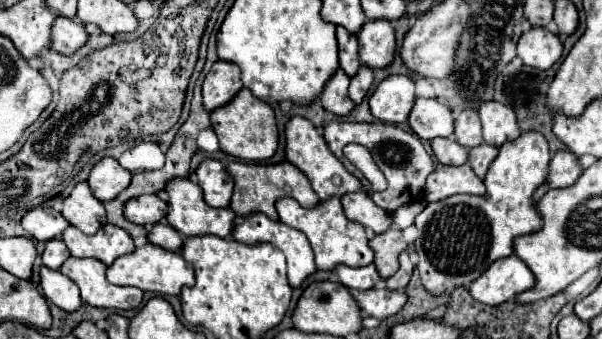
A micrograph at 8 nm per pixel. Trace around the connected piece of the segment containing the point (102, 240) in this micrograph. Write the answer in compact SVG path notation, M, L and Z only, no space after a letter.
M114 224L102 226L102 230L92 236L82 234L74 226L68 226L62 234L62 240L66 242L72 256L98 258L104 264L112 264L118 256L130 254L136 248L130 234Z

